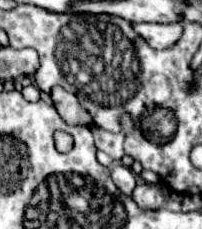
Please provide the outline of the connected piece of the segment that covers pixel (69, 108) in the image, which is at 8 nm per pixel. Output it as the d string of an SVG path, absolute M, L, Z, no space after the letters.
M56 87L56 89L52 89L50 97L54 101L54 107L58 107L60 117L68 125L90 125L92 123L90 113L82 107L82 103L78 101L78 97L74 93L68 93L66 89Z

